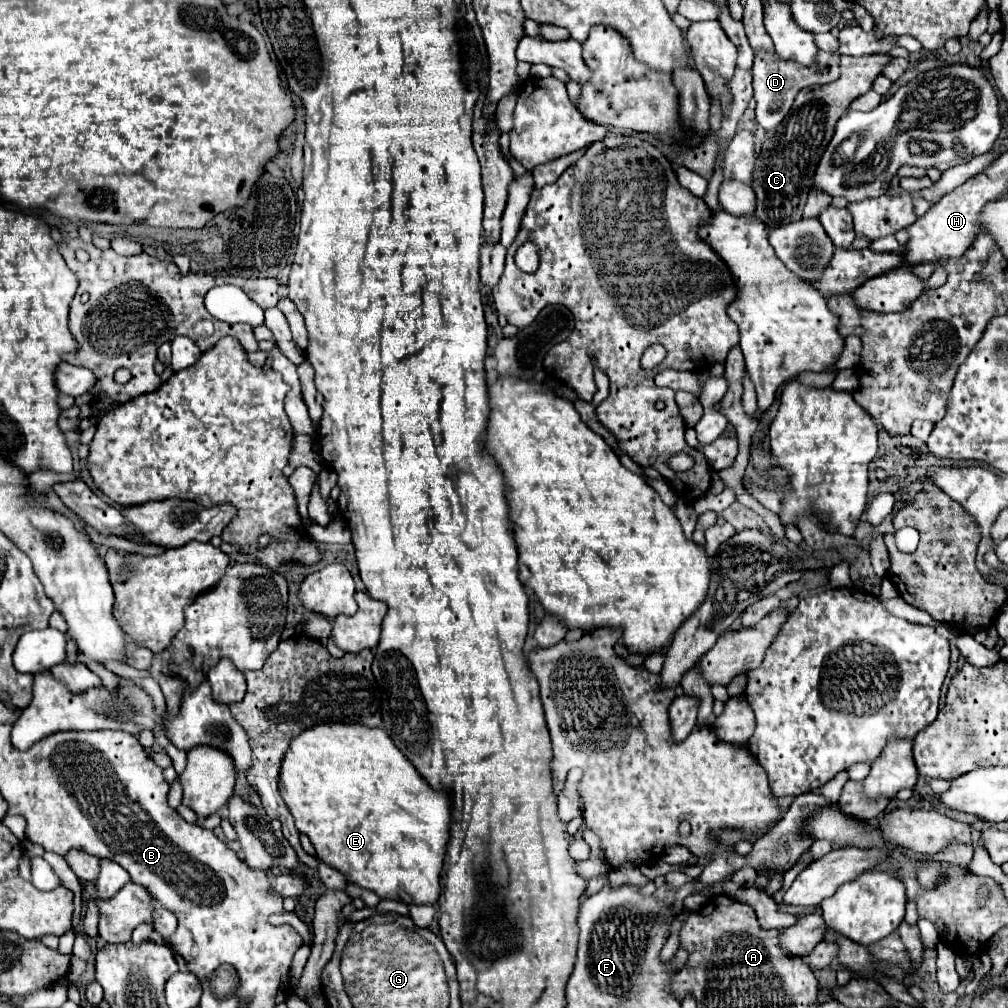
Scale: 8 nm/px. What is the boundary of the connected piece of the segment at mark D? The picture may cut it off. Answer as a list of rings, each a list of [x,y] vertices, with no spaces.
[[[759,52],[753,62],[753,98],[757,100],[757,122],[763,126],[767,132],[775,132],[775,128],[783,122],[785,114],[791,110],[793,100],[797,92],[805,86],[813,84],[827,84],[833,82],[839,76],[839,54],[829,54],[829,52],[819,52],[819,58],[811,66],[801,66],[795,62],[785,62],[779,60],[777,54],[769,52]]]

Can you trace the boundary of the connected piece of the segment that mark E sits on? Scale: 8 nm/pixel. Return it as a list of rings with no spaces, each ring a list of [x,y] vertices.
[[[321,724],[315,728],[309,728],[307,732],[299,734],[295,740],[291,740],[289,752],[283,758],[281,764],[281,776],[279,776],[279,792],[283,794],[285,804],[289,806],[293,818],[295,818],[295,826],[301,834],[307,834],[311,844],[315,846],[317,858],[323,860],[325,864],[337,868],[347,882],[353,882],[361,888],[367,888],[371,892],[375,892],[381,900],[401,900],[405,904],[429,904],[435,906],[437,898],[439,898],[439,868],[443,866],[443,858],[445,858],[445,846],[449,840],[449,796],[443,790],[435,790],[427,784],[427,780],[423,780],[423,776],[419,776],[419,772],[415,772],[413,764],[403,756],[403,752],[399,752],[399,748],[395,748],[393,740],[387,736],[387,732],[383,728],[367,728],[361,724]]]

